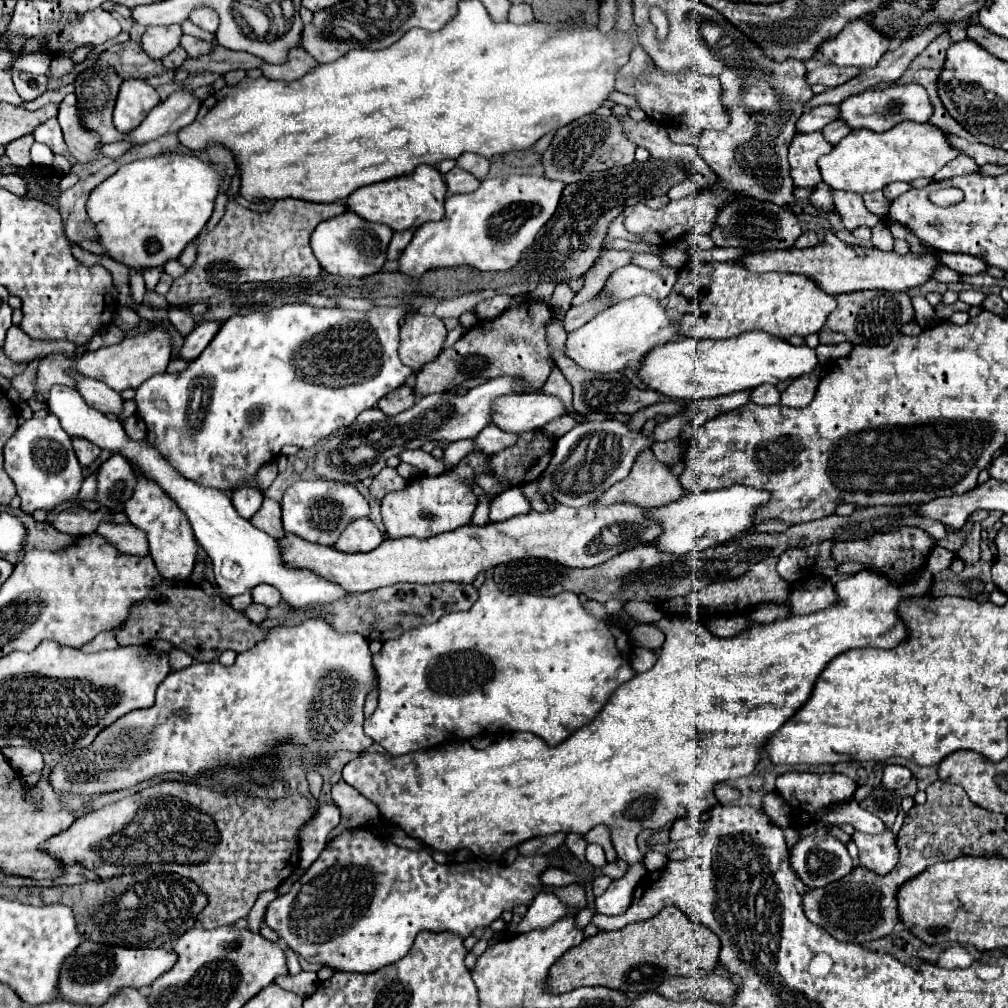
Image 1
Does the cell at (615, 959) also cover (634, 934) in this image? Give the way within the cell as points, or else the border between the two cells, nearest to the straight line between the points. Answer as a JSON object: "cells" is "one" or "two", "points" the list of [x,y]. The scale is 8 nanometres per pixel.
{"cells":"one","points":[[623,959]]}

